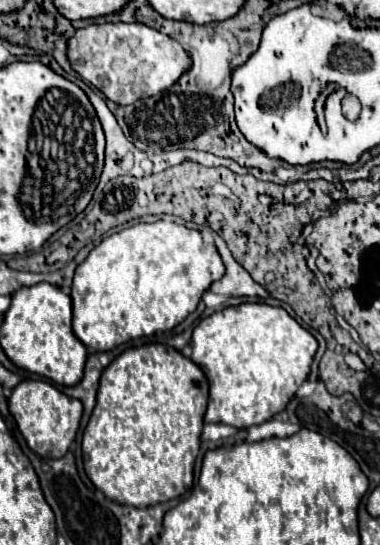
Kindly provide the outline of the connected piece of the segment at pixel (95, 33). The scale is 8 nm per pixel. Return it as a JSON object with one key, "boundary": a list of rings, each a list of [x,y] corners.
{"boundary":[[[94,23],[76,33],[66,43],[70,67],[90,85],[118,105],[132,105],[170,89],[190,71],[192,59],[172,37],[142,23]]]}

